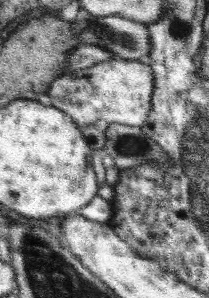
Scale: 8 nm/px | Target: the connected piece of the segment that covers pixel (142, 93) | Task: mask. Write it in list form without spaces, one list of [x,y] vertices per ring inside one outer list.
[[[111,59],[81,70],[66,72],[46,92],[51,104],[62,109],[87,134],[91,148],[104,148],[105,129],[113,123],[143,126],[153,110],[154,88],[157,86],[153,67],[145,60]]]

